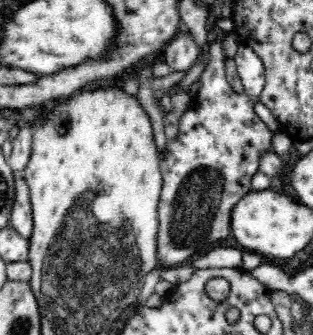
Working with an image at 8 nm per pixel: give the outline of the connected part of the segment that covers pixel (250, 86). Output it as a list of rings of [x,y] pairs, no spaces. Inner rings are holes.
[[[239,44],[235,57],[237,73],[245,94],[258,98],[265,85],[265,72],[262,59],[250,47]]]

